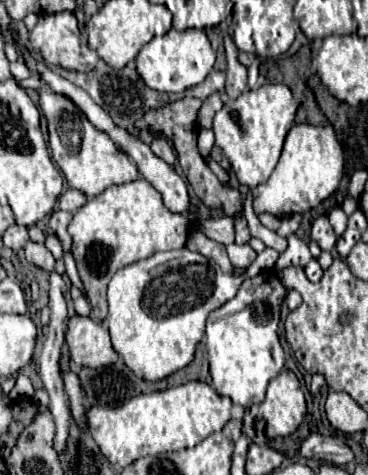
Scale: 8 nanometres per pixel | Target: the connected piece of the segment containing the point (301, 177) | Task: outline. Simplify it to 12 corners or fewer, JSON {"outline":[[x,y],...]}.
{"outline":[[296,124],[254,212],[308,212],[340,184],[332,126]]}

